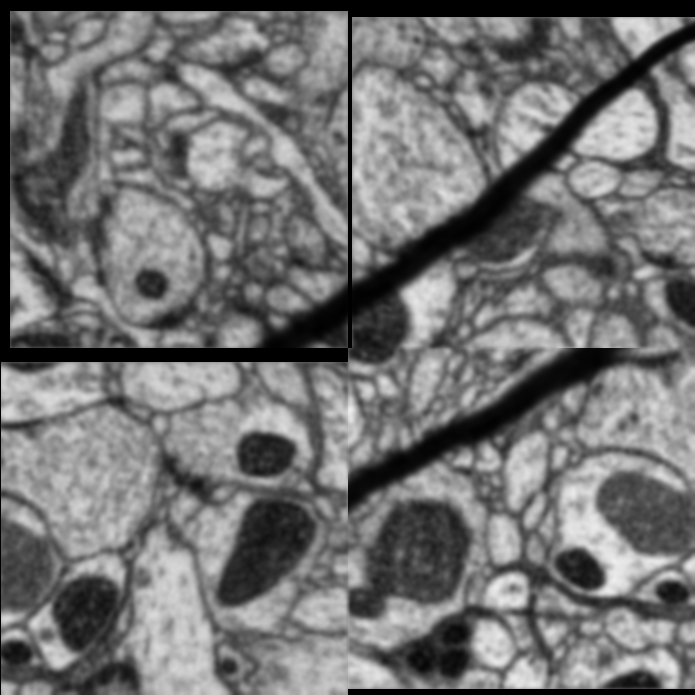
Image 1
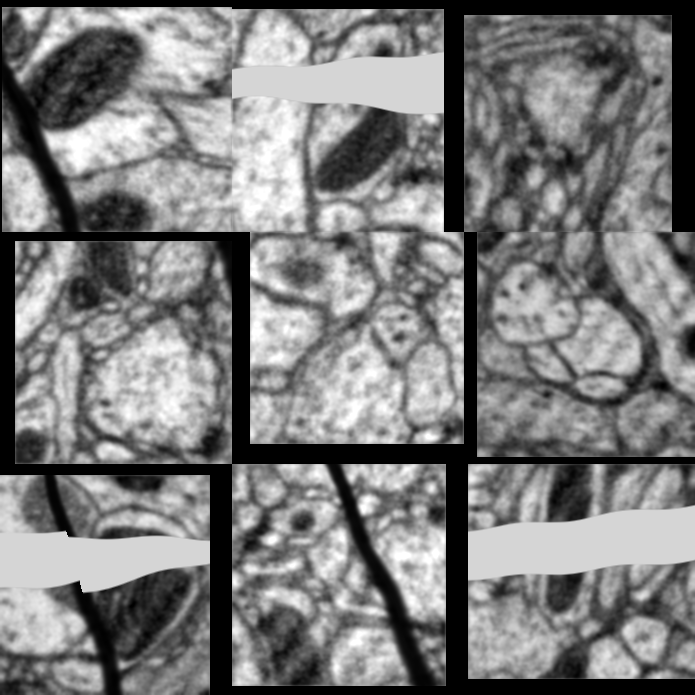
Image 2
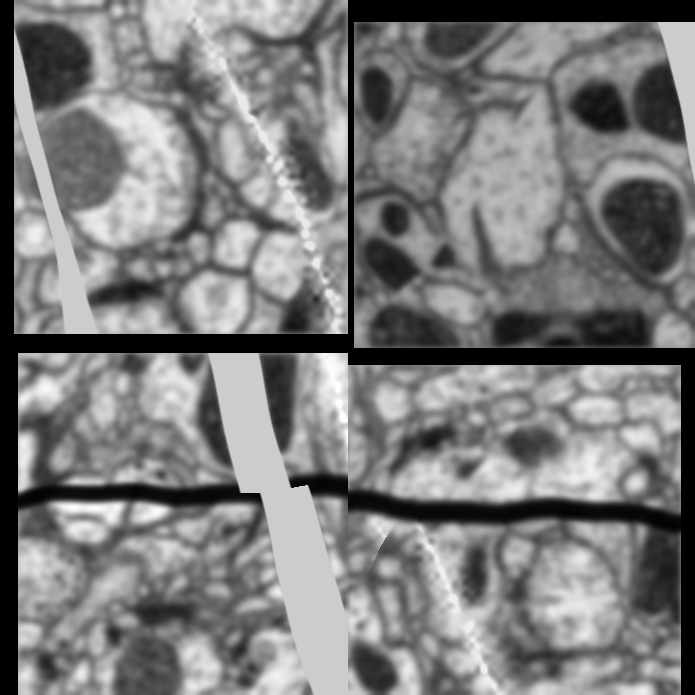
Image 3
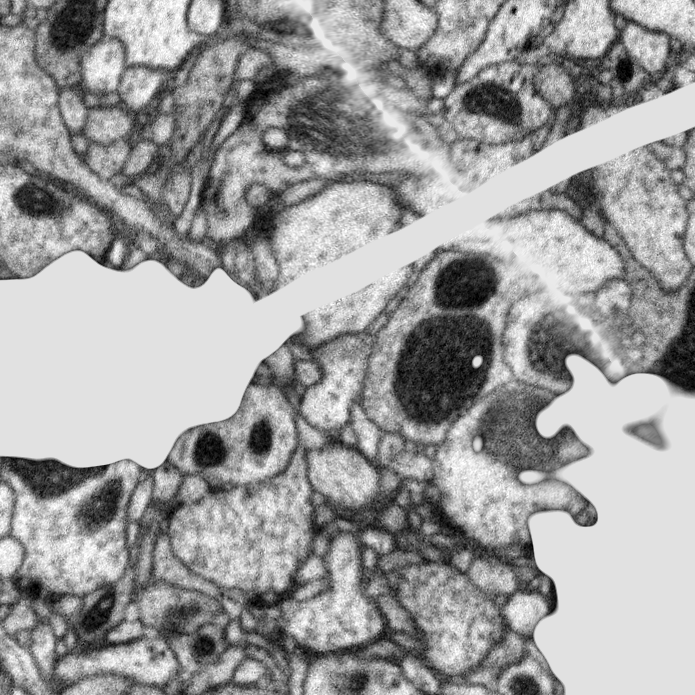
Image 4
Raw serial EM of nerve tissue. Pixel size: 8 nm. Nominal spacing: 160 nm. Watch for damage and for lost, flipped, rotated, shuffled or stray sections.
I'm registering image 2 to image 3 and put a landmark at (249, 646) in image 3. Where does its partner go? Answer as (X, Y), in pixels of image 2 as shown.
(197, 44)

